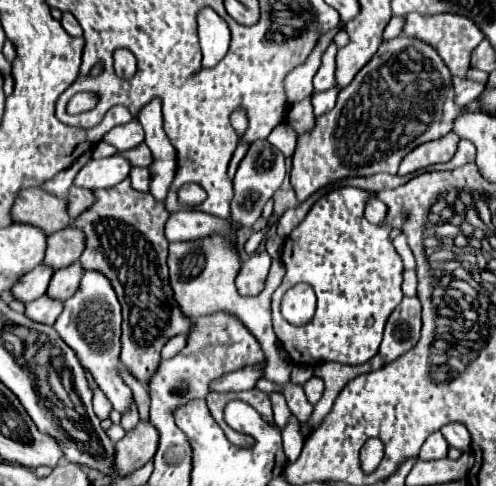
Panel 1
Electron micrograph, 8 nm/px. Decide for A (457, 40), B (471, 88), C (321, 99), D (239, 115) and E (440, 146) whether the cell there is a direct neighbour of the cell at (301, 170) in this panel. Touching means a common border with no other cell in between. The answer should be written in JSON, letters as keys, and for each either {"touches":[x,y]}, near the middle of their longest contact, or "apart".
{"A":{"touches":[434,50]},"B":{"touches":[454,95]},"C":{"touches":[333,106]},"D":"apart","E":{"touches":[420,145]}}

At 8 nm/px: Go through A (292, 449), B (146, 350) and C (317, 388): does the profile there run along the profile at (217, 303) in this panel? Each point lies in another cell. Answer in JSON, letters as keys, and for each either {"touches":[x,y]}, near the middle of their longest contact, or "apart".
{"A":{"touches":[297,418]},"B":{"touches":[171,290]},"C":{"touches":[305,396]}}

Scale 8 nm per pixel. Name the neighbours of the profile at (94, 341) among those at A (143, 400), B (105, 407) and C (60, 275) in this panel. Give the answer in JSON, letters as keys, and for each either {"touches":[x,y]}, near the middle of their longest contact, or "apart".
{"A":{"touches":[126,384]},"B":{"touches":[106,396]},"C":{"touches":[77,288]}}

